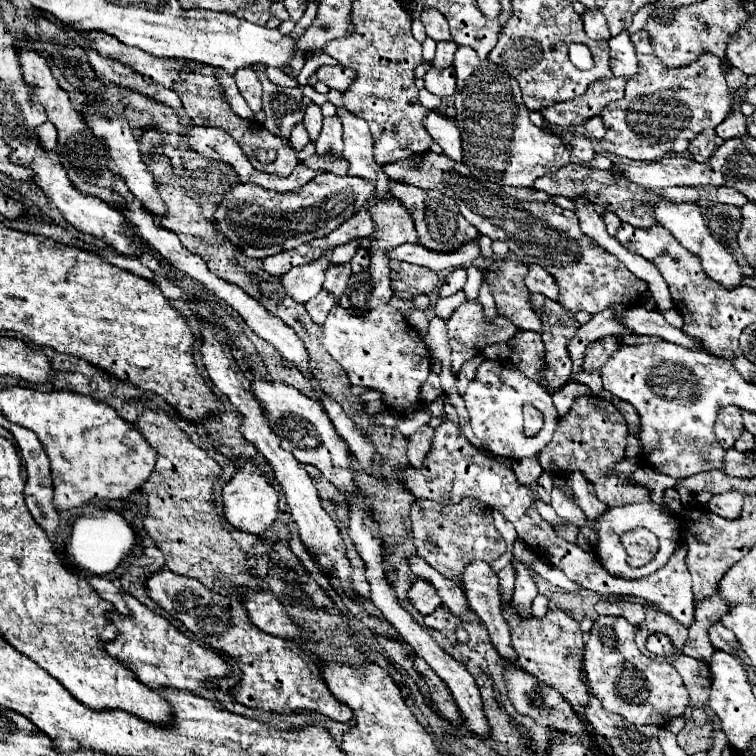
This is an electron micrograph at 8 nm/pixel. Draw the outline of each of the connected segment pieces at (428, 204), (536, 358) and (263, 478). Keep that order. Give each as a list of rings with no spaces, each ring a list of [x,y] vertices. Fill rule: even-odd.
[[[392,182],[392,194],[400,200],[404,200],[406,208],[412,212],[412,218],[416,220],[416,230],[420,236],[420,244],[430,250],[438,252],[450,252],[456,250],[464,240],[474,240],[480,232],[458,212],[458,208],[450,202],[448,196],[444,196],[438,190],[422,190],[406,182]]]
[[[518,332],[514,338],[514,352],[510,362],[520,368],[530,380],[544,380],[542,376],[542,336],[540,332]]]
[[[246,460],[242,468],[236,472],[236,476],[224,486],[224,498],[222,498],[224,516],[234,528],[240,528],[252,534],[264,534],[280,514],[278,500],[280,500],[280,494],[268,482],[268,476],[260,472],[254,460]]]

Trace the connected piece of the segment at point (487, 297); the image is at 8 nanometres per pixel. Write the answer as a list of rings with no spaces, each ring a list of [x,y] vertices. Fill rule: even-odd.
[[[488,280],[482,282],[482,288],[480,288],[480,296],[478,296],[480,304],[484,306],[484,312],[488,312],[488,320],[494,316],[496,312],[496,306],[494,306],[494,298],[492,298],[492,292],[490,292],[490,284]]]

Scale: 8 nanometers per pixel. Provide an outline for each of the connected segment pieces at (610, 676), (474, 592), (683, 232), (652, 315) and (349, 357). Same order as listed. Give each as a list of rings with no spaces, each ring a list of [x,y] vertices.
[[[600,616],[588,636],[584,650],[584,672],[604,708],[624,716],[632,724],[666,724],[682,716],[688,692],[680,674],[668,662],[654,662],[634,642],[634,626],[622,616]]]
[[[476,560],[468,564],[464,572],[464,592],[468,596],[470,608],[480,616],[480,620],[488,628],[490,642],[496,652],[506,660],[516,660],[510,644],[510,628],[500,612],[500,586],[498,574],[490,568],[490,564]]]
[[[658,198],[656,206],[654,206],[654,216],[656,216],[656,222],[660,226],[664,226],[666,230],[670,230],[684,248],[688,248],[692,254],[700,256],[702,268],[708,270],[708,276],[712,276],[714,280],[718,280],[726,288],[734,288],[734,286],[740,284],[742,272],[740,272],[736,258],[732,256],[732,252],[720,240],[710,236],[710,230],[704,224],[704,216],[702,216],[702,210],[698,208],[698,204],[694,204],[694,202],[678,204],[678,202],[672,202],[672,200],[666,200],[666,198]]]
[[[634,306],[634,308],[628,308],[622,312],[620,316],[620,322],[624,322],[624,326],[632,328],[632,332],[636,334],[648,334],[648,336],[660,336],[672,344],[678,344],[682,348],[688,348],[688,350],[704,350],[708,352],[700,340],[684,334],[680,328],[674,328],[666,322],[666,318],[654,310],[646,310],[644,306]]]
[[[338,304],[330,310],[322,328],[326,350],[346,370],[354,386],[368,386],[384,392],[384,404],[402,416],[416,412],[420,386],[430,374],[430,352],[422,336],[402,318],[400,312],[396,312],[394,306],[384,304],[364,316],[352,316]]]

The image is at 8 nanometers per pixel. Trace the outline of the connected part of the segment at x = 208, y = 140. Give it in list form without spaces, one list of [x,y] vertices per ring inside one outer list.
[[[196,126],[196,128],[192,128],[192,130],[188,132],[188,136],[190,136],[190,146],[192,146],[196,152],[200,152],[200,154],[202,154],[202,156],[206,156],[206,158],[214,158],[214,160],[228,162],[230,166],[234,166],[234,170],[236,170],[236,174],[238,174],[240,182],[258,184],[258,186],[262,186],[262,188],[266,188],[266,190],[276,190],[276,192],[296,190],[296,188],[304,186],[304,184],[308,184],[308,182],[310,182],[316,174],[322,174],[320,170],[310,170],[310,168],[306,168],[304,164],[298,164],[298,166],[292,170],[292,174],[290,174],[288,178],[272,176],[272,174],[260,172],[260,170],[252,168],[250,160],[248,160],[248,158],[244,156],[244,152],[242,152],[242,148],[240,148],[240,146],[232,140],[232,136],[230,136],[226,130],[222,130],[222,128],[204,128],[204,126]]]

